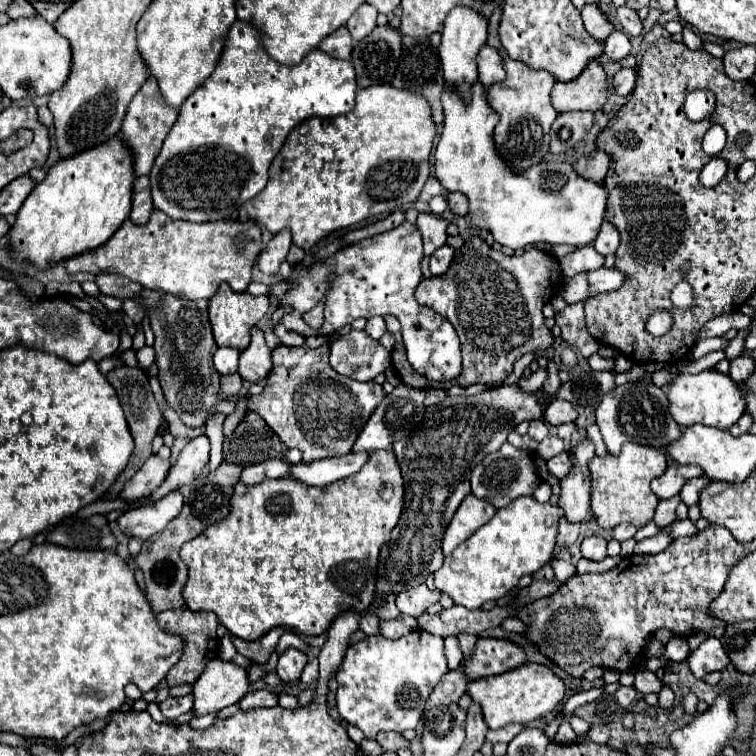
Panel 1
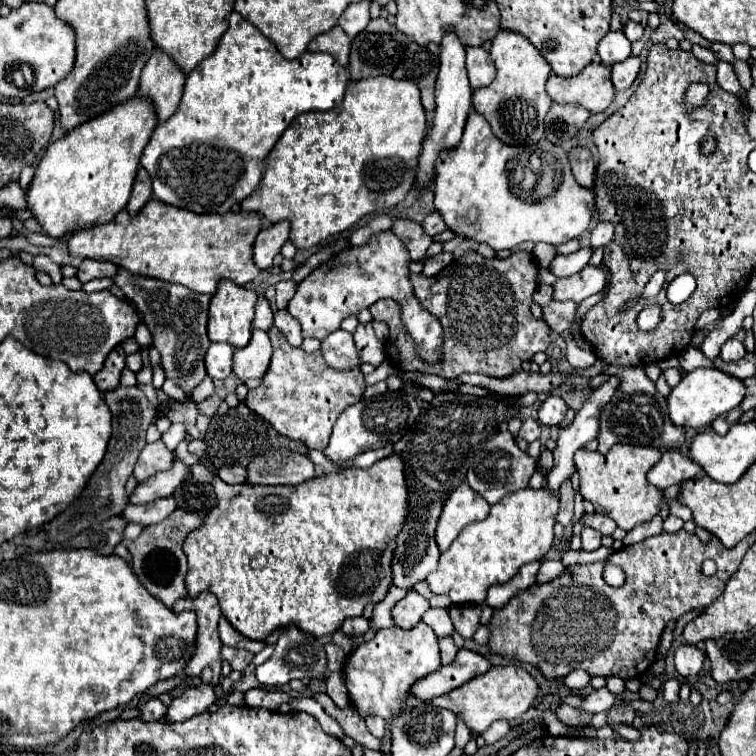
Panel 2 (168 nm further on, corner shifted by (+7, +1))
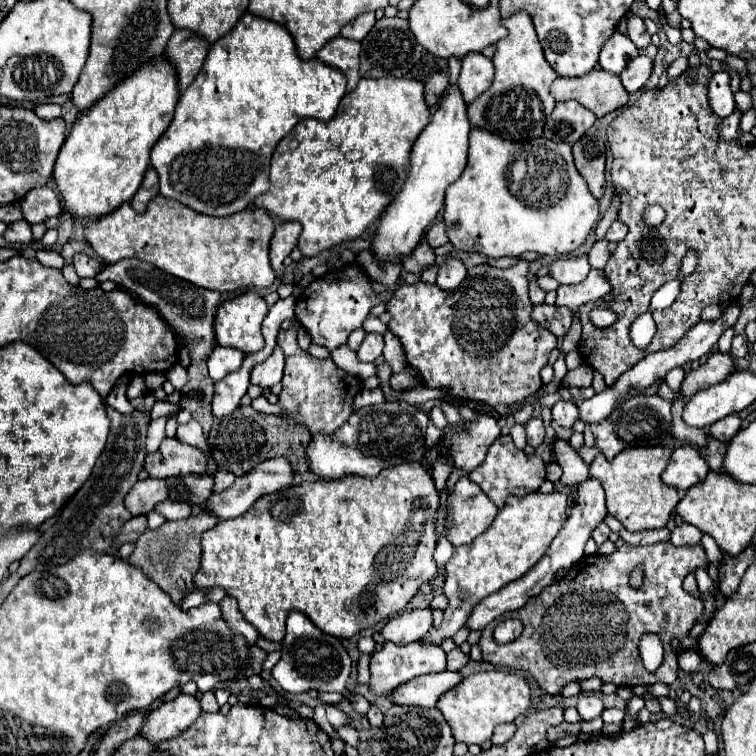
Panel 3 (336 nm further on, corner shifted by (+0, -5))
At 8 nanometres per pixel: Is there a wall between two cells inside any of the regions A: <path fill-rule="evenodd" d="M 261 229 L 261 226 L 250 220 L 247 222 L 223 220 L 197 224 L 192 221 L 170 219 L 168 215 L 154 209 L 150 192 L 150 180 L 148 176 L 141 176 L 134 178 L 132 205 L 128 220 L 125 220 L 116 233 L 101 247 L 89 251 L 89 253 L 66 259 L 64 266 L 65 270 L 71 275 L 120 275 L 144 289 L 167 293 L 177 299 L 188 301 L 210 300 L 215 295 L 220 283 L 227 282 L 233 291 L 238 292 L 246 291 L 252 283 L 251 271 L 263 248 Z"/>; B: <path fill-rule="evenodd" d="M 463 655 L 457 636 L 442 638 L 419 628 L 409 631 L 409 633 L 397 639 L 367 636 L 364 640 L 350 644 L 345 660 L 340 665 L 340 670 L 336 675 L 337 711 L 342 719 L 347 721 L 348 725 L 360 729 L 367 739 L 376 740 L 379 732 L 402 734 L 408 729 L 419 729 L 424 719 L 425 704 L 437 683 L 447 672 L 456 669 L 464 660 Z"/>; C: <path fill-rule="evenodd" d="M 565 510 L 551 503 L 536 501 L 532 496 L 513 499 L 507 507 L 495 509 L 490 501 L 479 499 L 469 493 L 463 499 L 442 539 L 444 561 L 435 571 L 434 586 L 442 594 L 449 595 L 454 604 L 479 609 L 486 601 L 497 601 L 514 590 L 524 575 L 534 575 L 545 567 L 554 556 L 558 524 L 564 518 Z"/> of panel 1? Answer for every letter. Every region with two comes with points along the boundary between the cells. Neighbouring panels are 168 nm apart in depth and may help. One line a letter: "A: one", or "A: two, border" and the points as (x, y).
A: two, border (154, 209), (145, 224), (134, 224), (128, 220)
B: two, border (444, 638), (443, 651), (447, 666), (450, 669)
C: two, border (497, 509), (489, 520), (479, 526), (448, 555), (444, 556)

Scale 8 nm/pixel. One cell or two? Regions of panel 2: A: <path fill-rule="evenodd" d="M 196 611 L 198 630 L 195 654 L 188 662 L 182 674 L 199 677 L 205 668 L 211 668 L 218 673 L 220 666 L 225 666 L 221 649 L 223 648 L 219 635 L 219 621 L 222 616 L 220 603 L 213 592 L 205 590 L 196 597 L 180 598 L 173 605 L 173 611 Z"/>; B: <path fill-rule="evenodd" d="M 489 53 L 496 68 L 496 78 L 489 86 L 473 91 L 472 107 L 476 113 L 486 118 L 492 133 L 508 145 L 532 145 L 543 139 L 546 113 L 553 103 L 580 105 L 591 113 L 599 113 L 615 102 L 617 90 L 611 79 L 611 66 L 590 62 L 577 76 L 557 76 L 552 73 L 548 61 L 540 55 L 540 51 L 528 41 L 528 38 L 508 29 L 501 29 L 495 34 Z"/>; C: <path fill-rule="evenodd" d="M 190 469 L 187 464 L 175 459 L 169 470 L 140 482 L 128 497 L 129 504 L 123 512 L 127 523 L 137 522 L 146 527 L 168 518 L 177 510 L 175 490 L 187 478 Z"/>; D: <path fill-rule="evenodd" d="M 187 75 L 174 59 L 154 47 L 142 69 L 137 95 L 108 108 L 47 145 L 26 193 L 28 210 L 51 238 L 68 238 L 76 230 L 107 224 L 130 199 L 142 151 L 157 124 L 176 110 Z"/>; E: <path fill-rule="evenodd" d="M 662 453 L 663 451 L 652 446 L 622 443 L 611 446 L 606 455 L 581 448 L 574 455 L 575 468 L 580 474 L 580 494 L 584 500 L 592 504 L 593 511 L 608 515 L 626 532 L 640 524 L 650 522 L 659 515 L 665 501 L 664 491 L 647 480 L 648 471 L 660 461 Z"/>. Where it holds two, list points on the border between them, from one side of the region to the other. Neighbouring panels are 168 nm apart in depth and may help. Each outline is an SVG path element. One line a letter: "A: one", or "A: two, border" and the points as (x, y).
A: one
B: two, border (551, 72), (544, 84), (544, 89), (547, 96), (553, 102)
C: two, border (173, 496), (165, 495), (147, 503), (129, 503)
D: two, border (137, 95), (146, 97), (151, 102), (156, 110), (159, 122)
E: one

